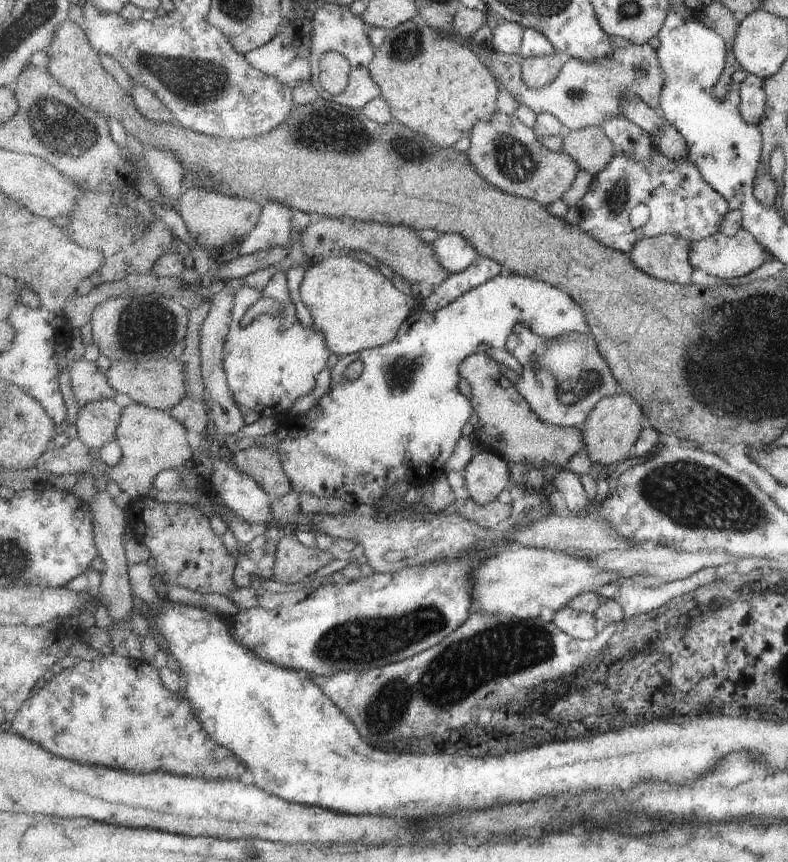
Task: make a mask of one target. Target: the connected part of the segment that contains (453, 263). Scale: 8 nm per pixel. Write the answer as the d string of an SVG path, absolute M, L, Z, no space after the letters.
M443 234L431 246L441 266L449 270L451 275L467 270L480 257L475 247L459 234Z

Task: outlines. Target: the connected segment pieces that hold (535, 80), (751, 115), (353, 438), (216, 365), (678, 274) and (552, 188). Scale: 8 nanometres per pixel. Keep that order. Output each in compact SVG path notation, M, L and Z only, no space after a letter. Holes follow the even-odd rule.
M556 53L553 56L537 56L522 60L522 76L529 88L547 88L559 78L566 59Z
M747 75L744 80L736 86L740 95L737 104L737 112L746 123L756 126L765 108L765 93L763 92L763 79L757 76Z
M506 272L501 274L493 280L489 280L485 284L478 286L467 292L465 296L461 296L459 300L455 300L453 304L437 310L435 312L429 312L425 309L420 308L417 312L414 312L407 321L404 322L403 328L400 330L399 336L390 342L389 344L384 344L383 346L365 349L364 351L345 355L340 357L337 364L331 369L331 383L329 392L320 398L319 406L315 410L308 410L305 414L295 417L285 417L280 420L280 424L277 432L277 448L275 451L280 457L282 467L285 469L286 475L291 481L291 486L296 494L313 494L317 498L338 498L353 504L355 507L363 506L363 504L375 504L377 498L385 496L385 490L391 488L397 480L405 480L405 482L417 482L416 485L420 483L433 484L434 481L438 479L438 475L443 473L443 466L447 464L447 460L453 456L459 440L463 436L463 426L467 422L472 422L474 419L473 414L474 408L471 403L467 403L464 400L463 395L459 392L457 388L457 380L460 377L461 364L469 358L469 356L474 354L487 353L491 358L495 358L498 363L507 366L513 370L517 375L523 374L523 364L519 360L515 359L513 354L509 354L507 350L507 338L513 330L513 326L519 322L525 324L533 333L547 338L550 342L553 342L559 336L564 334L590 334L590 328L587 319L584 315L584 310L567 294L564 290L559 287L550 286L546 282L541 280L533 280L533 278L527 278L527 276L521 276L517 274L512 274ZM359 360L363 364L363 371L359 377L356 379L345 379L345 370L349 368L349 365L355 361Z
M223 288L217 294L211 296L211 310L201 329L202 374L203 380L205 380L207 403L211 404L211 410L213 410L210 420L215 422L217 432L219 432L219 436L223 439L241 432L246 425L241 410L237 408L237 401L229 386L228 374L225 372L225 344L227 344L227 336L229 336L231 312L235 308L235 294L237 294L236 289Z
M679 234L647 237L637 242L629 254L633 264L645 274L670 283L691 285L692 241Z
M498 112L489 122L479 121L473 127L469 156L473 158L473 164L477 164L477 170L481 170L481 174L485 174L485 178L499 190L549 207L568 192L580 168L569 154L562 150L553 152L539 140L537 133L517 116ZM499 164L503 164L501 168L505 172L499 172Z

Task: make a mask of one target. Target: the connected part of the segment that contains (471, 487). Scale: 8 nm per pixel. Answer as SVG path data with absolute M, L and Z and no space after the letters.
M481 450L472 458L464 475L469 498L481 506L496 501L512 482L506 458L485 450Z

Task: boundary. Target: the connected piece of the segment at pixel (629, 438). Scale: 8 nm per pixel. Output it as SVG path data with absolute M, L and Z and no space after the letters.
M621 391L615 396L603 398L583 422L581 432L584 450L589 459L599 464L604 470L612 465L620 465L633 456L633 448L645 426L645 414L633 396Z

